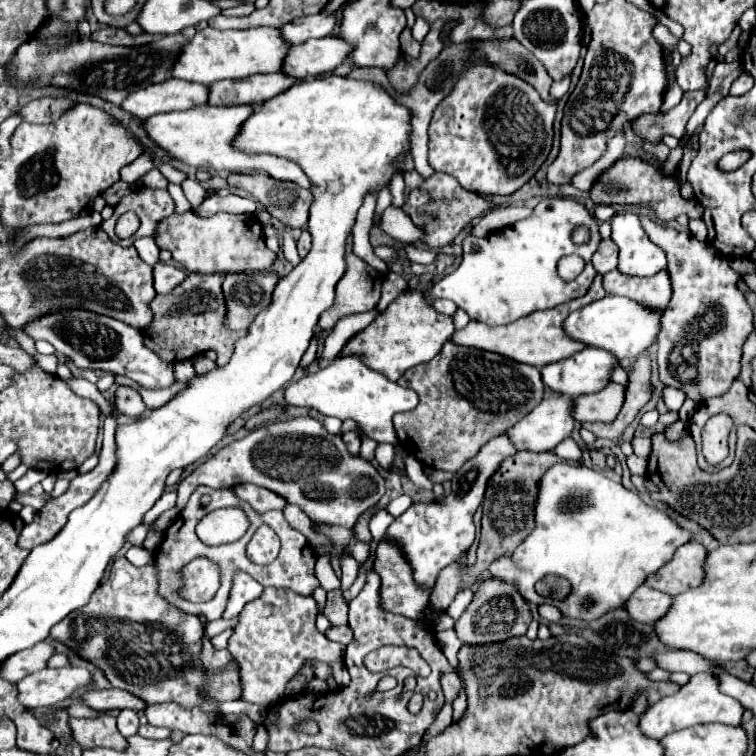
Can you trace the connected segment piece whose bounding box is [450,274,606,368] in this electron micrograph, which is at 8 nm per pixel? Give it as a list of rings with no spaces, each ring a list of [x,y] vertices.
[[[596,274],[594,282],[592,282],[592,288],[588,290],[586,296],[582,298],[576,298],[572,302],[566,302],[566,304],[560,304],[552,310],[542,310],[542,312],[532,312],[512,324],[506,324],[506,326],[498,326],[498,328],[490,328],[486,324],[480,324],[480,322],[470,322],[466,328],[462,330],[456,330],[454,336],[450,338],[452,342],[456,344],[462,344],[462,346],[470,346],[470,348],[482,348],[482,350],[490,350],[490,352],[496,352],[496,354],[502,354],[502,356],[508,356],[512,360],[518,360],[518,362],[524,362],[524,364],[530,364],[530,366],[546,366],[550,362],[558,362],[558,360],[564,360],[568,356],[574,356],[576,352],[584,350],[586,346],[580,344],[578,340],[572,340],[566,330],[564,330],[564,320],[568,318],[570,312],[574,310],[580,310],[584,308],[586,304],[592,304],[600,298],[604,298],[606,292],[604,292],[604,286],[602,286],[602,276]]]

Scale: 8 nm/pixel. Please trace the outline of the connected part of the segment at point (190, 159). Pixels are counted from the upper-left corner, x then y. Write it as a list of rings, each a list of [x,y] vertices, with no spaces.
[[[204,104],[184,112],[156,114],[146,120],[144,128],[158,146],[162,146],[174,158],[180,158],[190,166],[206,168],[206,170],[228,170],[228,172],[266,172],[276,180],[290,180],[302,188],[310,188],[308,176],[302,172],[300,166],[296,166],[296,162],[280,156],[268,156],[268,154],[248,156],[246,152],[234,148],[234,140],[240,132],[240,124],[244,124],[244,120],[252,116],[254,108],[256,104],[234,104],[234,106]]]

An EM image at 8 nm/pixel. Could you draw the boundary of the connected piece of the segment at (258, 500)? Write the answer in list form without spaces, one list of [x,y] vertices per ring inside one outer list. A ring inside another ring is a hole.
[[[236,484],[234,494],[240,500],[248,502],[256,512],[268,512],[272,508],[284,508],[286,506],[286,500],[282,496],[278,496],[272,490],[260,488],[256,484]]]

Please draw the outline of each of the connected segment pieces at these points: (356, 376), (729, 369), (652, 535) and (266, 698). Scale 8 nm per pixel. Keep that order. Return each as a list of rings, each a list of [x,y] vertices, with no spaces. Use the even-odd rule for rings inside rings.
[[[344,356],[332,360],[326,368],[314,370],[296,382],[286,386],[286,404],[306,406],[322,412],[324,416],[336,416],[340,420],[352,418],[358,422],[358,432],[370,436],[376,442],[396,444],[396,432],[392,428],[392,416],[396,412],[412,410],[418,404],[416,392],[390,382],[384,374],[368,368],[362,356]]]
[[[640,216],[640,224],[648,238],[658,244],[668,256],[668,272],[672,278],[672,300],[662,314],[662,328],[658,334],[658,374],[664,386],[678,388],[686,394],[686,398],[694,402],[704,402],[708,398],[720,396],[730,390],[732,382],[740,374],[742,360],[742,344],[748,334],[754,330],[752,324],[752,308],[748,306],[744,294],[738,290],[740,274],[730,268],[726,256],[720,256],[716,248],[708,242],[700,242],[694,236],[686,236],[686,232],[662,226],[650,216]]]
[[[560,462],[560,464],[554,464],[540,482],[534,532],[516,548],[516,552],[510,558],[496,560],[488,570],[492,576],[502,578],[506,582],[514,580],[524,600],[534,604],[550,602],[558,606],[564,616],[590,622],[604,616],[610,610],[626,608],[626,602],[632,596],[632,592],[638,586],[642,586],[650,574],[658,572],[666,562],[670,562],[674,552],[690,540],[692,540],[692,534],[688,530],[680,528],[666,512],[644,504],[636,492],[624,488],[622,484],[612,482],[610,478],[602,476],[600,472],[592,468],[570,466]],[[548,574],[556,574],[570,580],[572,588],[564,600],[552,600],[552,598],[544,598],[536,594],[534,584],[538,582],[538,578],[544,578]],[[586,596],[594,598],[592,608],[580,606],[582,598]]]
[[[270,590],[272,594],[266,594],[254,602],[248,602],[240,614],[240,624],[234,628],[232,640],[228,642],[230,654],[240,664],[240,680],[242,680],[242,696],[240,700],[258,704],[262,708],[272,708],[284,698],[286,682],[296,676],[296,672],[302,668],[302,662],[312,658],[320,662],[338,662],[344,656],[346,646],[328,640],[318,628],[316,628],[316,602],[311,596],[302,596],[292,590]]]

